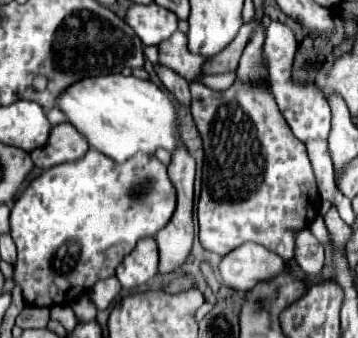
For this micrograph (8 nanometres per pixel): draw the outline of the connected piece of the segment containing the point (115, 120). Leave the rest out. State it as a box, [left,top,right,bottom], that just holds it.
[57,76,179,162]

